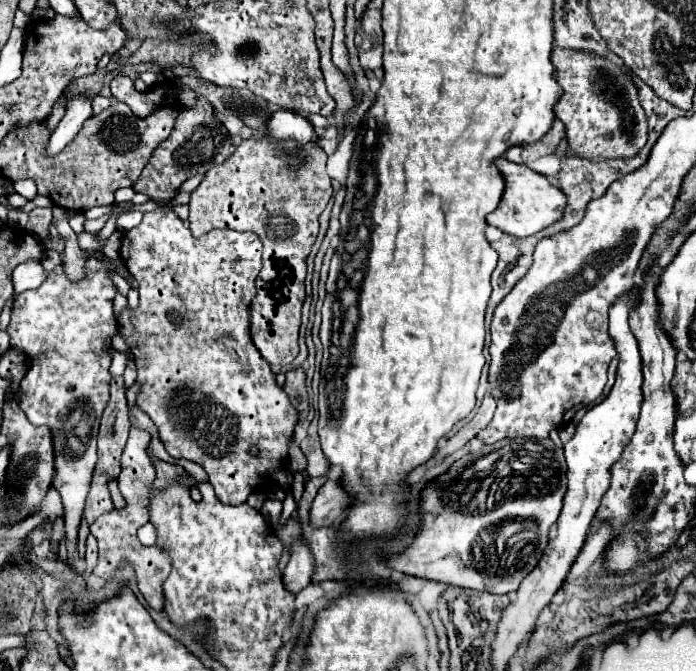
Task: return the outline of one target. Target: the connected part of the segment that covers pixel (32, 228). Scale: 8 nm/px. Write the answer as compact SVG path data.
M35 208L29 214L29 222L25 226L25 230L29 234L33 234L39 240L45 240L49 236L49 224L53 220L53 212L49 212L49 208Z

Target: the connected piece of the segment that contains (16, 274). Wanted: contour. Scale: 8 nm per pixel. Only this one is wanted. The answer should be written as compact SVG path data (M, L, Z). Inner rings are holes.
M23 262L13 270L13 286L15 286L15 296L29 290L37 288L45 280L45 272L41 262Z

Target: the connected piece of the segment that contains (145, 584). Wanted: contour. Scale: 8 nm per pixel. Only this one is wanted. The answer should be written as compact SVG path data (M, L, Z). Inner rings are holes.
M131 426L129 440L127 440L127 446L125 446L123 456L121 456L121 474L117 478L119 490L121 490L121 494L123 494L127 504L121 510L111 510L111 512L99 516L91 524L91 534L97 538L97 544L99 544L99 562L97 562L95 570L93 570L93 574L103 578L103 580L111 580L111 572L117 570L121 566L121 562L129 562L133 566L133 570L135 570L137 586L139 586L143 598L147 600L147 604L153 610L161 612L163 604L165 604L163 582L167 580L167 576L171 572L169 556L165 556L165 552L161 548L143 546L137 540L137 530L149 522L149 486L155 480L153 462L145 452L149 440L151 440L151 434L147 430Z

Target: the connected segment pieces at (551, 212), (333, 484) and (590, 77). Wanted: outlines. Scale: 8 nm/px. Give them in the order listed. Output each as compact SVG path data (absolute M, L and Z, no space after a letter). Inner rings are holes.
M505 158L497 160L497 168L505 176L505 194L499 202L497 212L487 216L487 224L497 226L499 230L503 230L511 236L525 238L525 236L531 236L531 234L551 226L553 222L561 220L561 216L567 208L567 198L543 174L539 174L539 172L527 168L527 166L521 166L521 164L513 164Z
M337 478L327 480L311 504L309 524L313 528L333 526L337 520L341 520L345 516L347 504L349 504L349 496L341 488L341 482Z
M553 48L551 62L557 70L557 82L563 88L563 96L555 106L555 116L565 124L567 156L579 156L587 160L611 160L633 158L647 142L647 116L637 100L637 86L625 72L621 72L609 60L593 56L593 52L573 52L571 48Z

